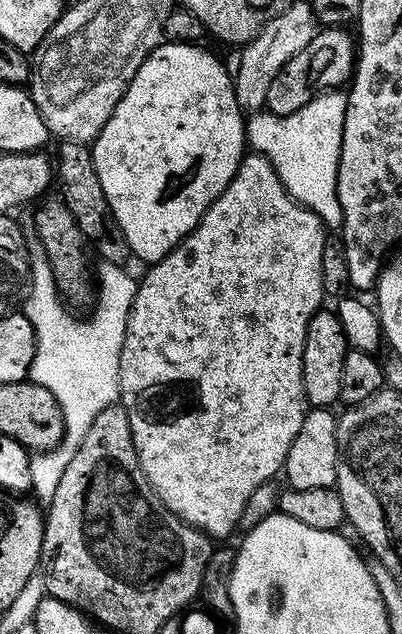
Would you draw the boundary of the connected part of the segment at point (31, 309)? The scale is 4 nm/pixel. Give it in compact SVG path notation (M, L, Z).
M34 249L31 257L31 278L29 287L21 306L24 316L29 318L30 325L35 332L35 350L28 377L32 383L44 386L57 399L61 406L63 418L63 436L61 442L55 448L45 452L35 452L30 460L30 480L32 493L36 501L43 506L49 505L65 474L65 467L73 460L73 455L80 449L81 442L89 432L93 419L113 403L118 401L120 386L120 352L124 345L125 330L128 328L128 316L133 298L136 297L138 281L132 277L127 268L119 264L102 261L95 272L97 293L96 304L90 311L91 316L77 318L62 300L59 291L56 289L52 268L49 266L47 256L42 249Z

